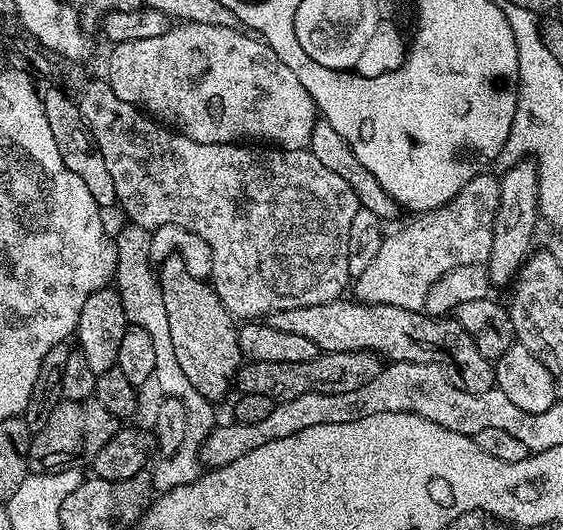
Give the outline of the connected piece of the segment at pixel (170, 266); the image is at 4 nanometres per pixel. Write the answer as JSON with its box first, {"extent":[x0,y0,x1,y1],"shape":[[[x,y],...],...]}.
{"extent":[159,255,243,401],"shape":[[[172,255],[164,259],[159,265],[159,278],[176,360],[184,376],[203,397],[218,401],[228,393],[229,387],[231,391],[243,362],[235,316],[219,301],[212,282],[187,273],[183,257]]]}

